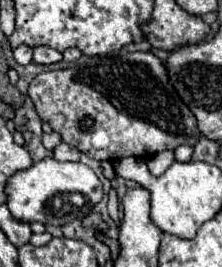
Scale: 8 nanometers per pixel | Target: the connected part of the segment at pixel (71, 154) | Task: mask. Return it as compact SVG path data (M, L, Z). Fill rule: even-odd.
M61 142L61 144L53 150L53 158L55 158L55 160L61 160L61 162L65 162L65 160L77 162L77 160L79 160L79 156L81 156L81 152L79 152L77 148L73 148L73 146L69 146L69 144L65 144L65 142Z

